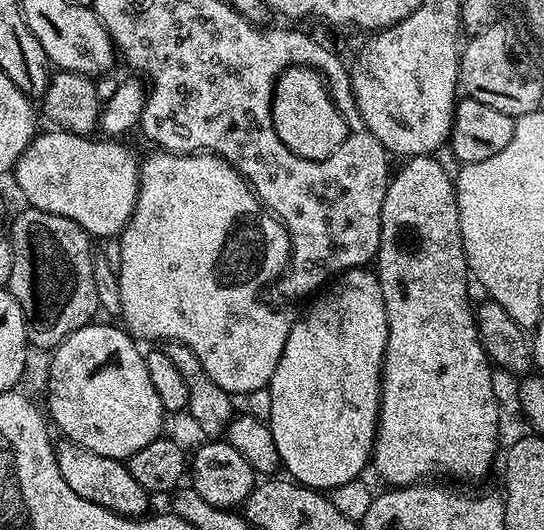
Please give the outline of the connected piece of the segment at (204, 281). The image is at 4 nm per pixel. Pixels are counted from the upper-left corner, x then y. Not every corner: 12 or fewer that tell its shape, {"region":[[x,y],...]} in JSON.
{"region":[[156,150],[118,236],[118,313],[267,388],[288,231],[222,157]]}

